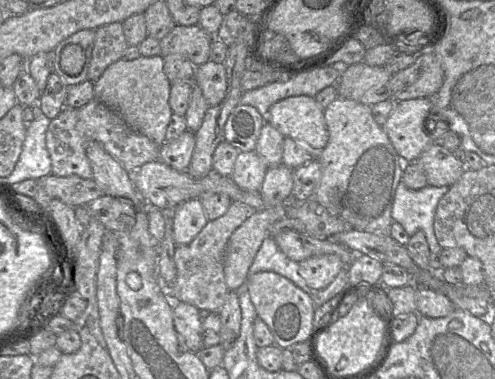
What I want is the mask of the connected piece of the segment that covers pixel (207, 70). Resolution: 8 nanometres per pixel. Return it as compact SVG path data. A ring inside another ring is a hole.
M208 60L195 68L194 84L202 90L209 107L217 106L227 92L226 69L223 63Z

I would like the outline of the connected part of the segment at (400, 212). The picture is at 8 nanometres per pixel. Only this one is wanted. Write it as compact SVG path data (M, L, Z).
M402 180L399 182L393 199L391 217L394 222L399 223L411 237L417 231L424 232L430 252L441 252L435 233L434 233L434 216L439 200L448 192L449 186L429 186L418 190L409 189Z

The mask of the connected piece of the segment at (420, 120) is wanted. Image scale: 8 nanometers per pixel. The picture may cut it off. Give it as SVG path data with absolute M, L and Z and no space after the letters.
M421 97L395 102L383 130L397 154L407 162L418 159L430 145L424 122L432 107L431 99Z

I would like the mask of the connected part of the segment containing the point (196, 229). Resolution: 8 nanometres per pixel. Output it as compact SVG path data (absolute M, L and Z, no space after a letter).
M200 199L183 202L172 211L173 239L177 246L191 243L208 222Z

